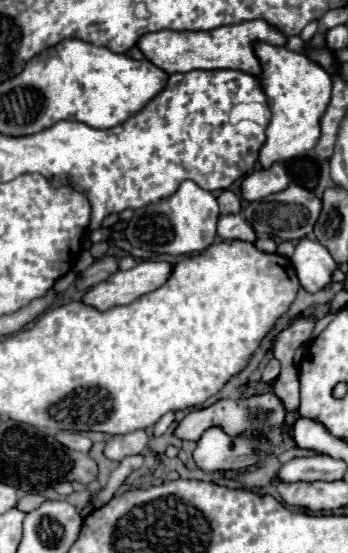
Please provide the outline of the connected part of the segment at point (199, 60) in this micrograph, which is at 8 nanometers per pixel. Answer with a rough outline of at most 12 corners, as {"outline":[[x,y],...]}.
{"outline":[[265,20],[209,32],[161,30],[139,48],[167,74],[261,74],[255,42],[285,46]]}

